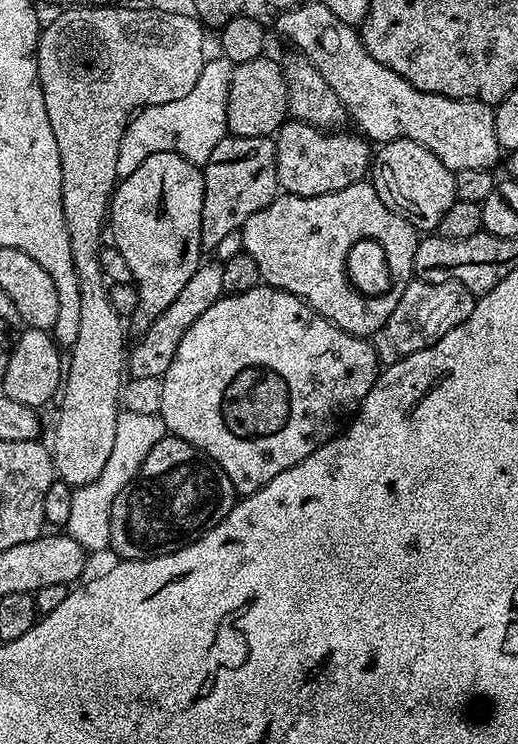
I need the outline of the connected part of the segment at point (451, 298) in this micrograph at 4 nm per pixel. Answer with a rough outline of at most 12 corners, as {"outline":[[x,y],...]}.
{"outline":[[414,278],[390,314],[400,356],[437,344],[477,297],[453,280]]}

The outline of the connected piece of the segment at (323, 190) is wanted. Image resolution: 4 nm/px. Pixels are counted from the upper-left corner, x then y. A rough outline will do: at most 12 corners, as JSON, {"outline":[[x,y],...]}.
{"outline":[[289,119],[276,142],[276,183],[317,196],[361,183],[373,149]]}

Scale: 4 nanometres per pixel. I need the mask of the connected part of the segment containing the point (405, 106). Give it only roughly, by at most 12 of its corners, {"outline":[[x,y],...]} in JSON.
{"outline":[[319,2],[276,28],[369,141],[502,160],[493,105],[418,90]]}

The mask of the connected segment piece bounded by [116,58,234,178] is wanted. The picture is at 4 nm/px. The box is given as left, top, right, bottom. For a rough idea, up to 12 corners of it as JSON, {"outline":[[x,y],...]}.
{"outline":[[205,59],[186,98],[142,108],[117,177],[150,154],[203,166],[228,132],[229,60]]}

